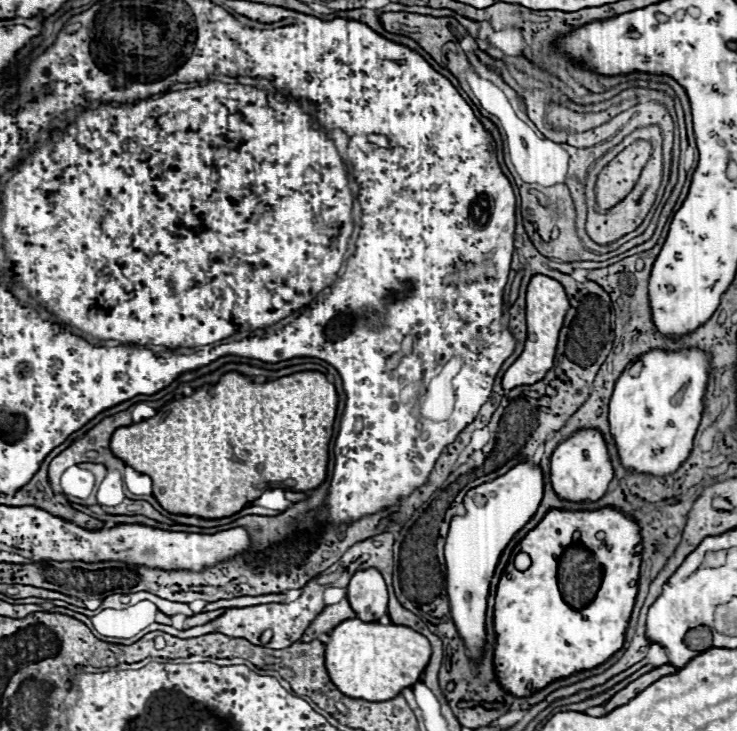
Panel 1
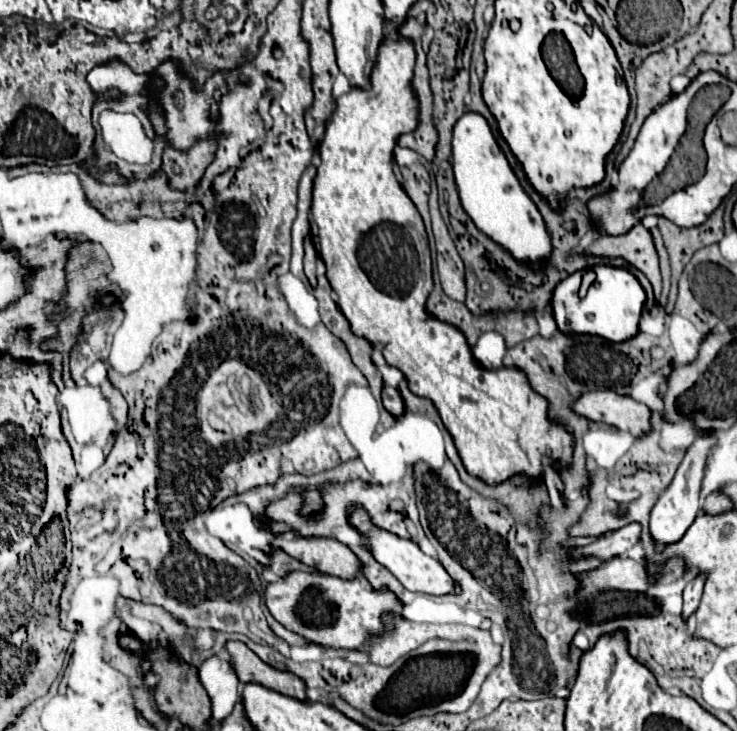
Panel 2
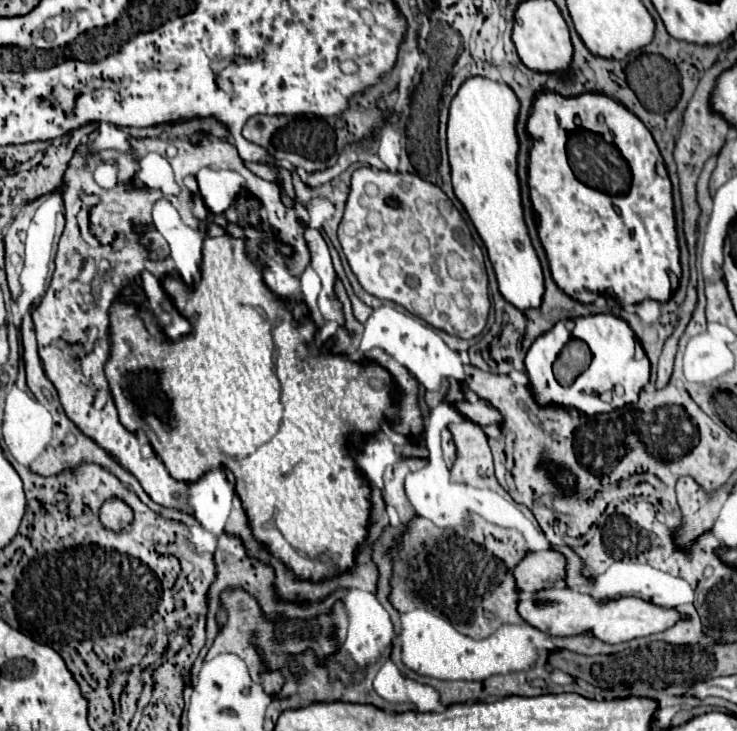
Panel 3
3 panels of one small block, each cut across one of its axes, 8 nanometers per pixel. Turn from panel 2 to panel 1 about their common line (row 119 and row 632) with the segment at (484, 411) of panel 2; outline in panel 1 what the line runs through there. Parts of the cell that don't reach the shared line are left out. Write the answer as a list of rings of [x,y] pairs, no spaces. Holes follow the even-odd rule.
[[[352,618],[344,620],[330,632],[330,642],[326,644],[326,668],[330,680],[346,696],[368,702],[384,702],[418,682],[430,654],[432,650],[428,638],[412,628]]]

